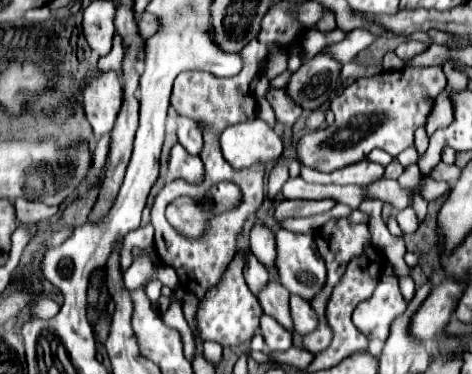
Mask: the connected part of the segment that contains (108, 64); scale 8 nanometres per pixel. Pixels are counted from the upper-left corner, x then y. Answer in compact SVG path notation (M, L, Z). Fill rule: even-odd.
M115 34L115 40L113 40L113 50L107 54L107 56L101 56L99 62L97 62L97 68L99 70L117 70L121 72L121 58L125 56L125 48L121 46L121 36Z

